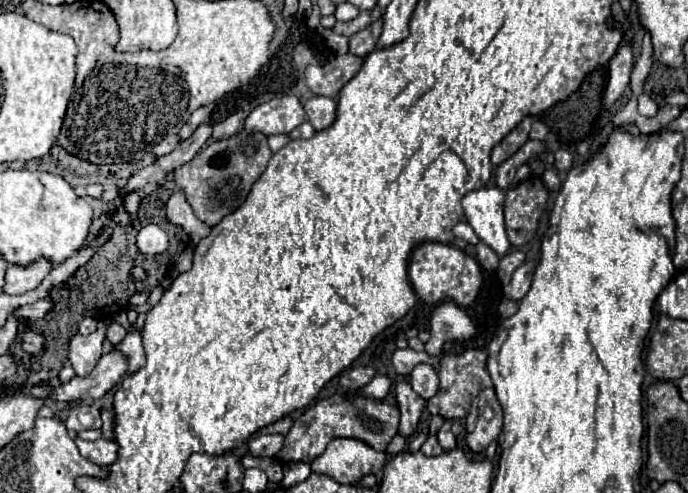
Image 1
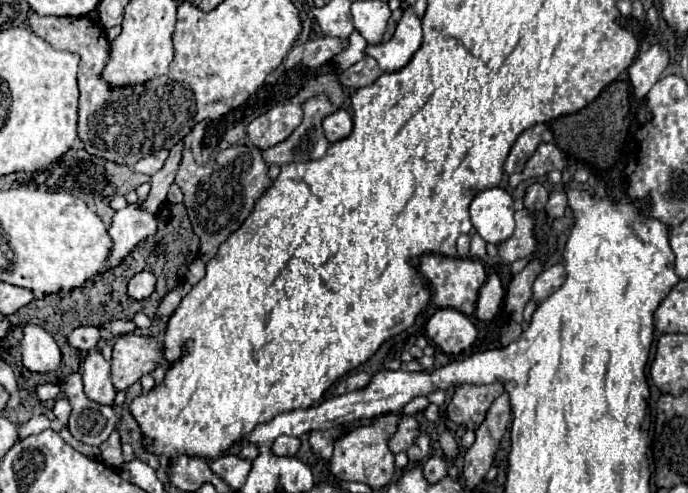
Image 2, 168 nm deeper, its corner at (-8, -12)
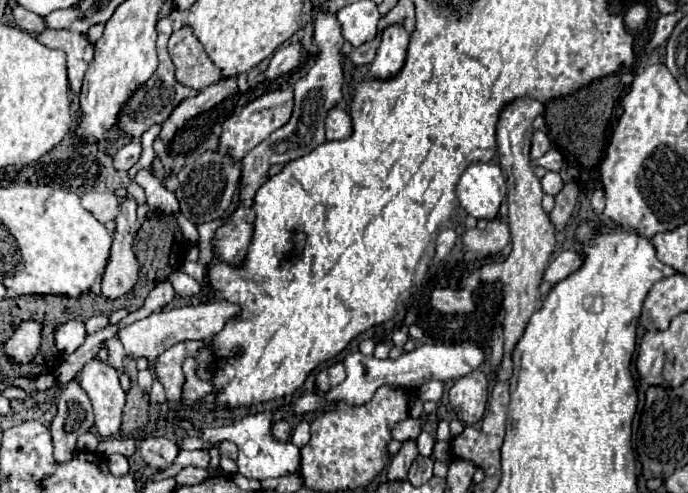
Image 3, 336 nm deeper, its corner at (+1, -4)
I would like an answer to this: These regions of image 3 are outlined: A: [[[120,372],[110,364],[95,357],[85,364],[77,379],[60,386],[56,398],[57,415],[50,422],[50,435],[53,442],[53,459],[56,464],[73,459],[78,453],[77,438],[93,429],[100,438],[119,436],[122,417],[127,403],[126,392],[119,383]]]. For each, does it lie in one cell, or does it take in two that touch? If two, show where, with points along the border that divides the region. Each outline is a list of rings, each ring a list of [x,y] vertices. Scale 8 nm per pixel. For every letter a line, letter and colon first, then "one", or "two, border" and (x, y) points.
A: two, border (77, 379), (78, 385), (85, 392), (92, 406), (93, 428)

